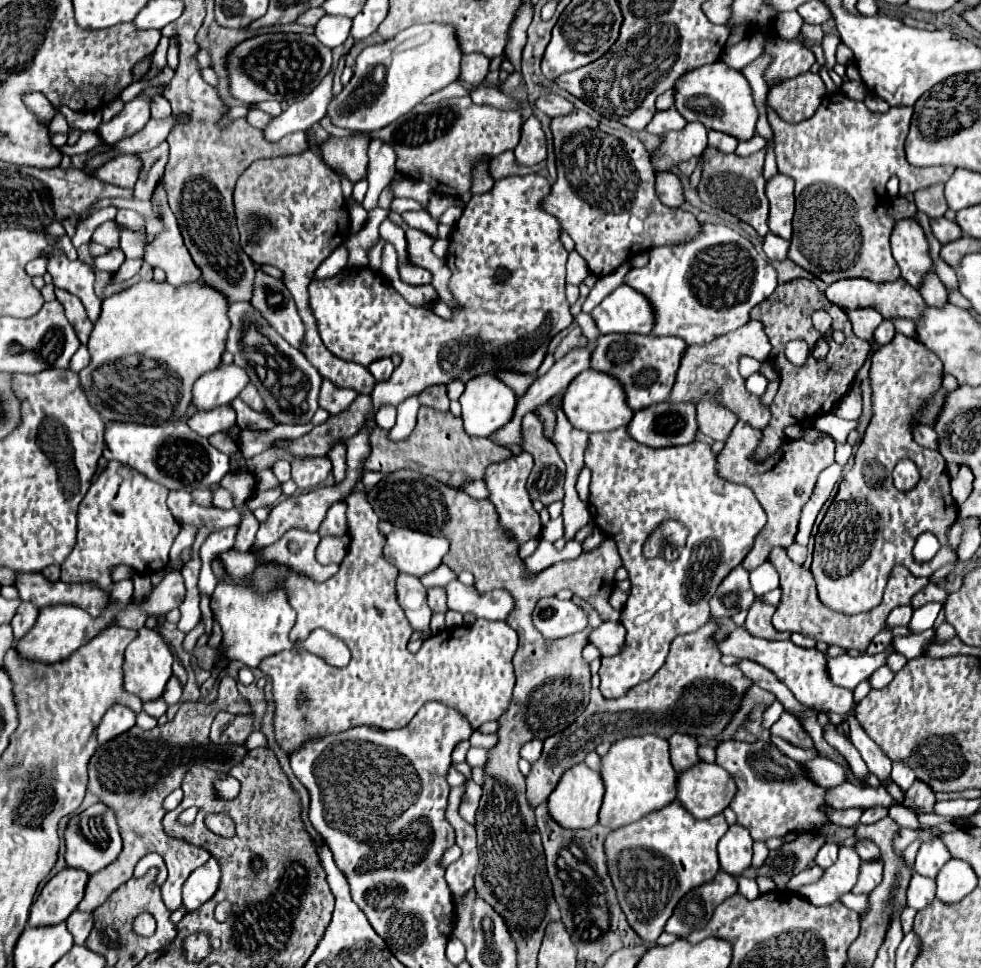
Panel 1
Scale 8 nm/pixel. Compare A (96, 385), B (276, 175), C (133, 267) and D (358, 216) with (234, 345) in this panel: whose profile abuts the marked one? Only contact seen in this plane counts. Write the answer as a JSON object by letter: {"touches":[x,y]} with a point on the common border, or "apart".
{"A":{"touches":[230,326]},"B":{"touches":[313,365]},"C":"apart","D":"apart"}

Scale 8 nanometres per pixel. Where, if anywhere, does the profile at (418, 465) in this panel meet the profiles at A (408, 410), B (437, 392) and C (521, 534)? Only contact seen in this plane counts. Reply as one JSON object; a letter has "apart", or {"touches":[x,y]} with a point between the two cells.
{"A":{"touches":[410,432]},"B":{"touches":[434,408]},"C":{"touches":[495,463]}}

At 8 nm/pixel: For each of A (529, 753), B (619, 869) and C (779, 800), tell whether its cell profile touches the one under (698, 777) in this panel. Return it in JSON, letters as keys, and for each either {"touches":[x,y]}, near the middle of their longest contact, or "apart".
{"A":"apart","B":{"touches":[693,815]},"C":{"touches":[733,778]}}

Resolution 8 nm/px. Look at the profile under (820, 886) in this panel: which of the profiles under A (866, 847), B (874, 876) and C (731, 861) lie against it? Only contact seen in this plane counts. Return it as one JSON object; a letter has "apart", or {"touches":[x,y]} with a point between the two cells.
{"A":{"touches":[858,853]},"B":{"touches":[857,877]},"C":"apart"}

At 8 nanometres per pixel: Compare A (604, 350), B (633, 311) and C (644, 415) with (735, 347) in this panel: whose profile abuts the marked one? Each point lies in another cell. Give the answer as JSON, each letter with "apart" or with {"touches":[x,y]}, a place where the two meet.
{"A":{"touches":[676,372]},"B":"apart","C":{"touches":[682,401]}}

